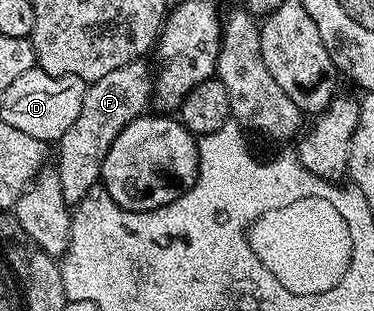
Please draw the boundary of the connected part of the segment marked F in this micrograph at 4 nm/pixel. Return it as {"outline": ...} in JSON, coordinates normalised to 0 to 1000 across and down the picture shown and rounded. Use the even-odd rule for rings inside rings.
{"outline":[[[369,193],[329,219],[307,219],[307,232],[286,232],[286,244],[230,273],[222,347],[211,347],[211,373],[201,373],[201,399],[190,399],[190,412],[179,412],[179,424],[168,424],[163,453],[147,469],[147,482],[152,482],[147,543],[158,566],[158,592],[168,592],[174,650],[187,656],[214,650],[222,630],[233,630],[241,611],[262,595],[275,502],[286,502],[286,476],[297,476],[307,437],[318,437],[318,424],[329,424],[329,412],[340,399],[350,399],[369,373],[390,363],[388,334],[404,322],[412,254],[404,248],[404,225],[396,225],[385,212],[388,206],[385,196]]]}

